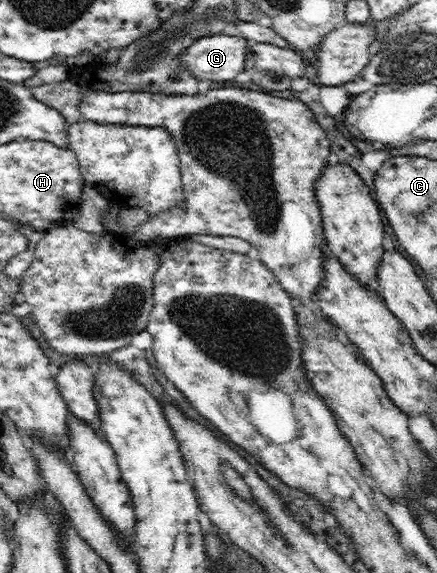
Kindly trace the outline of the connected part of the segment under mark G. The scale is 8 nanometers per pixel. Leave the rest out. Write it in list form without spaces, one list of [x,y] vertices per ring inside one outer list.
[[[231,30],[203,36],[184,49],[179,59],[202,84],[206,80],[233,80],[243,71],[247,42],[243,36]]]

